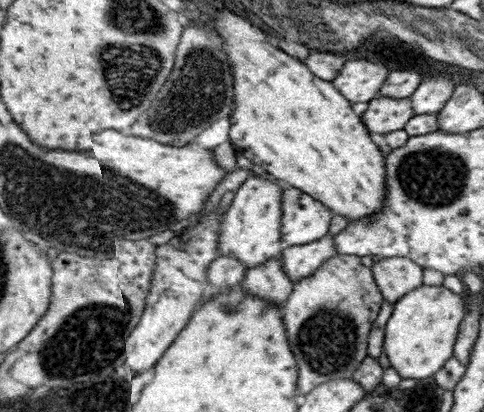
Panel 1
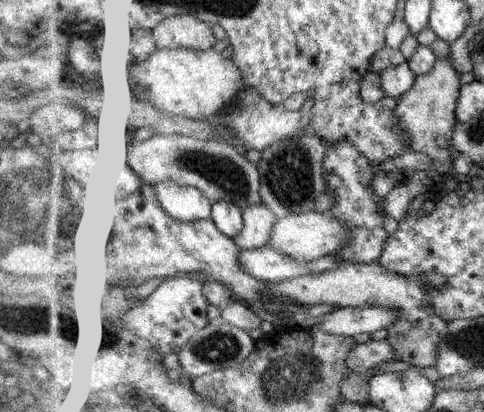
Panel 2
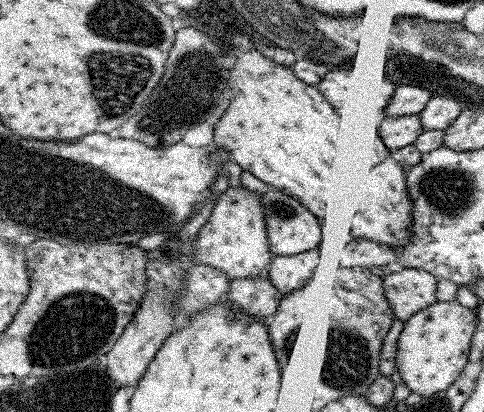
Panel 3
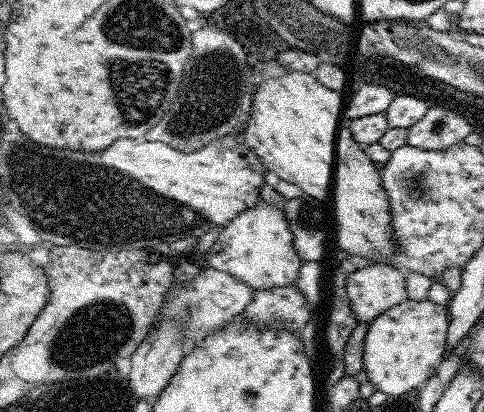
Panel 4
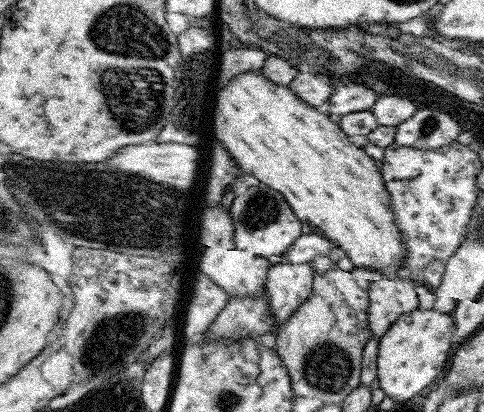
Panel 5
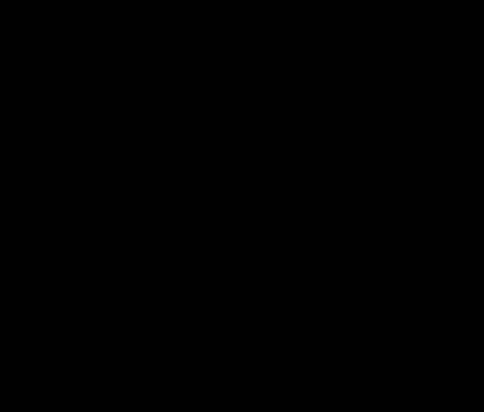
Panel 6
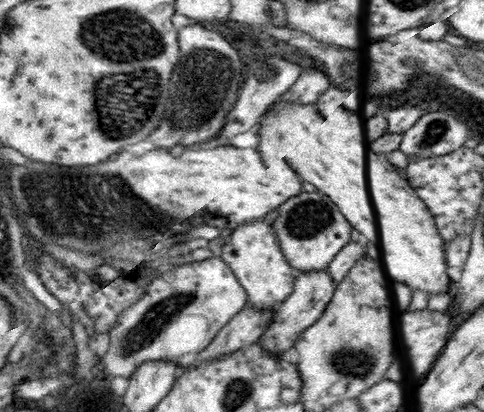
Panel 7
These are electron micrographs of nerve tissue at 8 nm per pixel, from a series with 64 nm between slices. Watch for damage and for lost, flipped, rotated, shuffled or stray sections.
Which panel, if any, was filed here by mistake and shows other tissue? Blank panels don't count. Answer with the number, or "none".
2

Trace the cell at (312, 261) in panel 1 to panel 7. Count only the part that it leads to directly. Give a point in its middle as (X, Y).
(315, 290)

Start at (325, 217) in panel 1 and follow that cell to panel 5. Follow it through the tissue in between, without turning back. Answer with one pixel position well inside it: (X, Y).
(266, 228)

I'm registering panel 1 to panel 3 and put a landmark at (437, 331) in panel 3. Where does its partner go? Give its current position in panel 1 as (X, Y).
(423, 319)

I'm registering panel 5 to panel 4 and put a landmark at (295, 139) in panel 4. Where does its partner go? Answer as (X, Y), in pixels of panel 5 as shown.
(256, 130)

